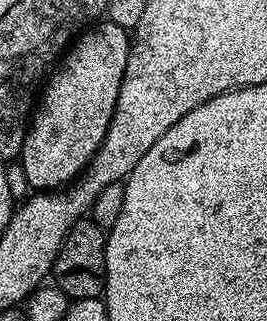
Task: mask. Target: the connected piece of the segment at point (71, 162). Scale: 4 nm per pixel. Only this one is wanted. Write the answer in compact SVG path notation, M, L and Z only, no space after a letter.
M99 22L84 31L50 69L23 139L21 163L32 189L62 190L86 172L109 130L130 49L128 29Z

